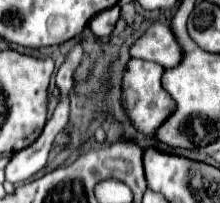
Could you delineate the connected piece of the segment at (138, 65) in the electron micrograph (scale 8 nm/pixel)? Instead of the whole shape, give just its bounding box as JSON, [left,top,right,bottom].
[122,58,174,136]

